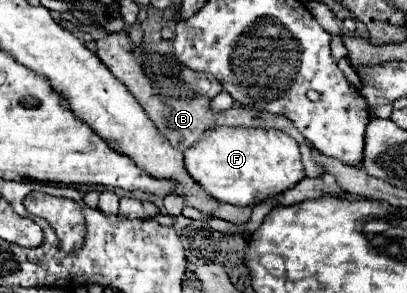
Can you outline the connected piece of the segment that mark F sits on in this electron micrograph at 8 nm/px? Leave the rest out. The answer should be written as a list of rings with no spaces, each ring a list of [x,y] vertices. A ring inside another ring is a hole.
[[[228,126],[214,128],[212,132],[200,136],[200,140],[192,144],[188,152],[184,152],[184,166],[208,196],[232,206],[256,206],[268,196],[294,188],[306,176],[304,166],[300,162],[298,142],[280,130],[264,130],[264,128],[228,128]]]

